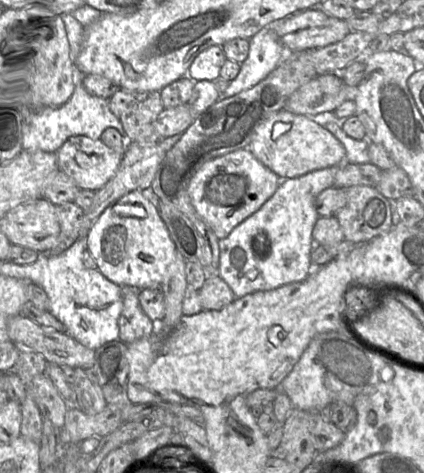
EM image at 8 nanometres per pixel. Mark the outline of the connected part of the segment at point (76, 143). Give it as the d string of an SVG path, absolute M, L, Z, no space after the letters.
M82 135L70 137L55 154L61 172L72 178L80 189L94 192L116 174L123 158L123 154L110 149L100 139L92 140Z

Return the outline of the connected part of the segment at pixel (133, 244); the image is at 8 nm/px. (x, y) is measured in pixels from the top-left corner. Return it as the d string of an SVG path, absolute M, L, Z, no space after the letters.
M138 190L122 196L103 211L88 232L87 250L108 280L140 290L160 288L176 256L176 246L157 207Z

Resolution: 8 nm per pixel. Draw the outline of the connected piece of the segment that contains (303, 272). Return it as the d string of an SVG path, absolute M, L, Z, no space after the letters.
M332 166L314 170L299 177L283 179L273 196L259 210L219 241L218 275L228 284L236 298L300 282L312 273L315 269L311 264L311 252L314 247L312 231L319 218L316 210L316 198L323 190L334 186L338 170L339 166Z

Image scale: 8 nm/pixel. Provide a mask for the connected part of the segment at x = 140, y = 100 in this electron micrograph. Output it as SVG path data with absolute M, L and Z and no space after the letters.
M118 90L109 100L109 108L120 120L127 142L157 145L161 139L153 123L165 109L160 91Z

